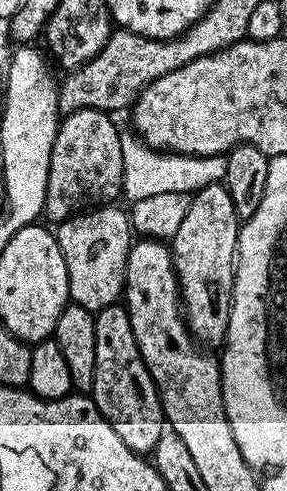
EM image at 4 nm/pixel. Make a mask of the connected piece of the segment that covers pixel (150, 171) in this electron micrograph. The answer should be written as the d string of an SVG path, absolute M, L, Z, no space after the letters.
M128 132L122 134L122 155L124 156L124 176L122 194L130 197L131 203L139 202L148 196L193 195L194 191L211 186L213 182L222 182L226 176L225 157L194 158L190 154L172 154L154 150L141 138Z

